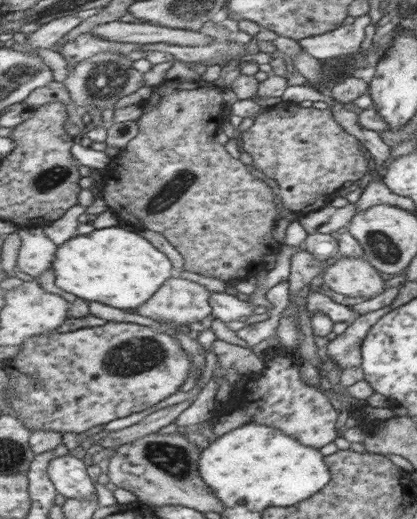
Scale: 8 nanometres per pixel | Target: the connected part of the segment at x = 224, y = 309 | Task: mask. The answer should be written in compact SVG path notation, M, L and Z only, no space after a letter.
M210 291L209 299L210 305L213 306L212 318L218 318L224 324L231 320L253 319L260 314L260 309L230 294Z

